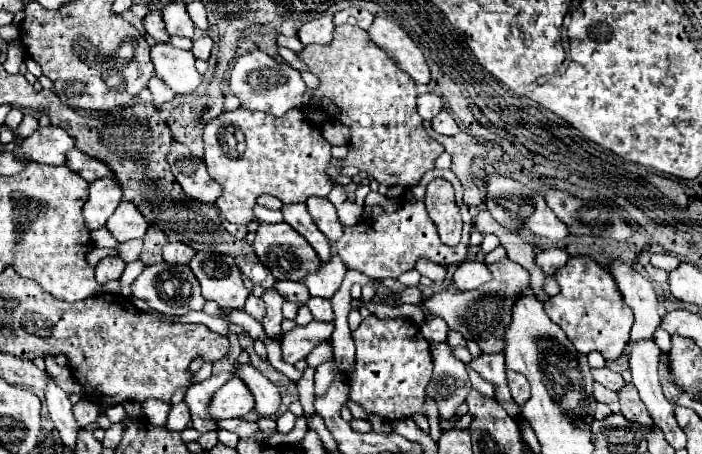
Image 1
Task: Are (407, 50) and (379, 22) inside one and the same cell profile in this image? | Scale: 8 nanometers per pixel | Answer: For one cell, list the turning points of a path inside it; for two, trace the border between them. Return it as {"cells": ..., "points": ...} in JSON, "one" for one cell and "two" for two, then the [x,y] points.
{"cells":"one","points":[[393,39]]}

